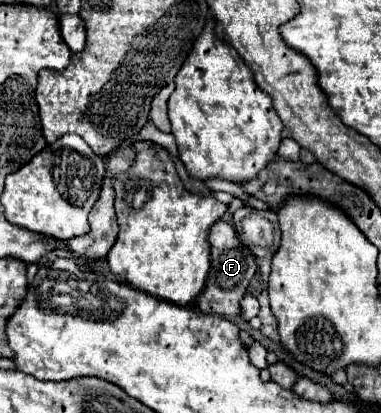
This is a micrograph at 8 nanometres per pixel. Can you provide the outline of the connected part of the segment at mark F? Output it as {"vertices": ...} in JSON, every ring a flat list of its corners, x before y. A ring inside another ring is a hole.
{"vertices":[[218,220,210,230,210,272,206,278,204,292,196,298,196,306,204,314,218,314,230,320,240,318,240,298,246,294,246,288,256,272,256,258,252,252,238,240,238,234,232,224]]}

